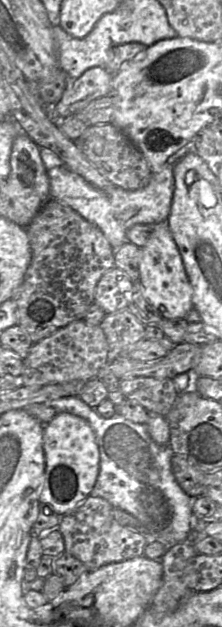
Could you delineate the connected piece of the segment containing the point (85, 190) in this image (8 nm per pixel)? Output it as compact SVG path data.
M193 139L168 160L161 172L152 173L150 181L145 187L134 191L119 187L103 192L72 171L52 150L45 147L40 148L41 159L45 163L49 177L52 193L50 197L68 205L84 219L96 225L114 250L128 242L126 234L133 225L157 224L167 220L174 194L174 164L189 152L197 153Z

